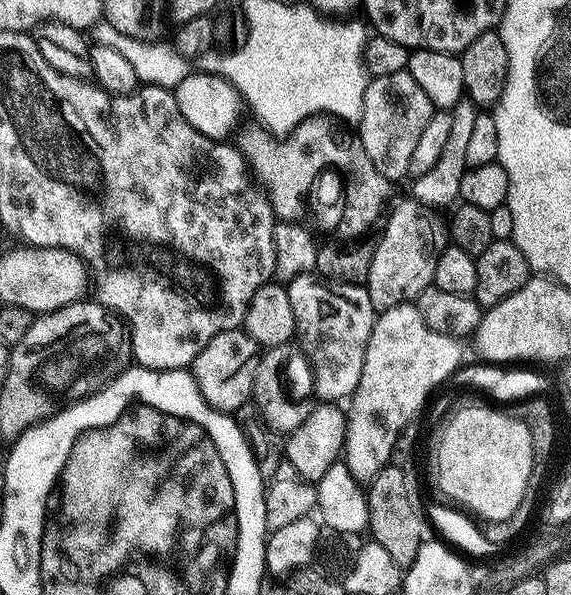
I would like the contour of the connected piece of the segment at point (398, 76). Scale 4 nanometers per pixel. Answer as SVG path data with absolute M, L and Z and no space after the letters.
M407 70L400 73L376 75L367 82L364 109L360 121L356 125L356 134L358 140L364 145L364 153L368 153L368 157L372 157L372 165L376 165L376 169L380 169L383 177L391 181L407 178L408 161L412 161L414 146L419 141L421 131L428 126L428 121L434 116L435 110L432 101L428 101L424 89L420 89L420 85L416 85L416 81L412 81L410 72Z

